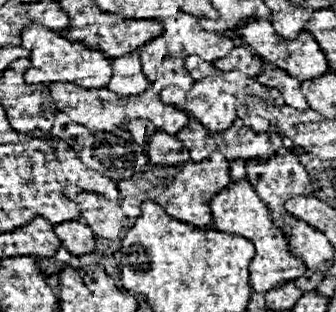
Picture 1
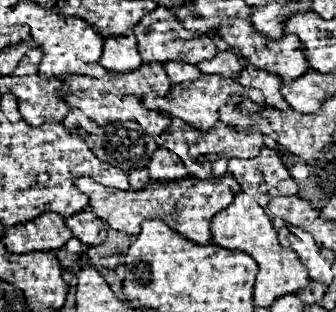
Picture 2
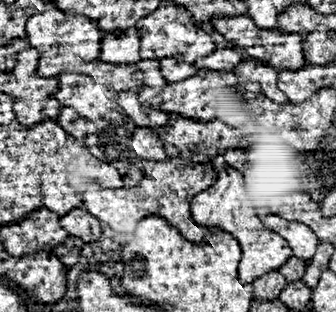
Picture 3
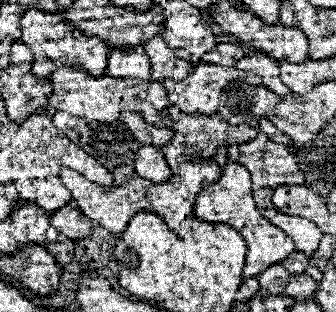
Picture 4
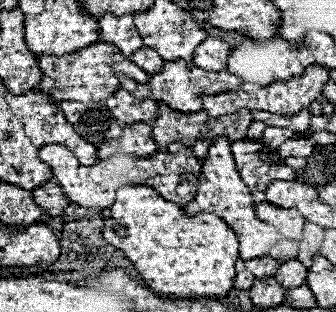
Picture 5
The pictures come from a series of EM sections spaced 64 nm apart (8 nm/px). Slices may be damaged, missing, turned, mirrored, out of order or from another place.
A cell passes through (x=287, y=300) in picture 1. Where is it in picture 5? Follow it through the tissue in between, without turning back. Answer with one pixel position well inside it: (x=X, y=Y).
(x=266, y=267)

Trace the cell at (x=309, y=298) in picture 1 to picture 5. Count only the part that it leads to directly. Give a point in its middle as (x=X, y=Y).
(x=292, y=274)

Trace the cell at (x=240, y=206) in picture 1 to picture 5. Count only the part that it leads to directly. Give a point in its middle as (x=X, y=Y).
(x=221, y=191)

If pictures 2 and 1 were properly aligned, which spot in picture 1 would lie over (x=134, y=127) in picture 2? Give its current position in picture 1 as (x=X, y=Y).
(x=120, y=132)

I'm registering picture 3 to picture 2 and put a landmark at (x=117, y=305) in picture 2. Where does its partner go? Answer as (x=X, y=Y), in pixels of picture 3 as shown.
(x=115, y=306)

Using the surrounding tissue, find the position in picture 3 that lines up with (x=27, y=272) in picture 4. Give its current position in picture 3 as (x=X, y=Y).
(x=33, y=270)

